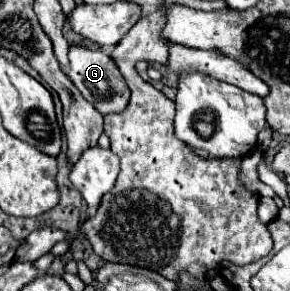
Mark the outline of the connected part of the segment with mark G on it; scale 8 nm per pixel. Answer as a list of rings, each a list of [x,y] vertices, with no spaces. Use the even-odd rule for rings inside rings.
[[[74,43],[74,45],[70,45],[68,59],[70,59],[70,73],[68,73],[68,77],[78,87],[82,97],[86,101],[90,101],[102,115],[118,113],[118,111],[122,111],[128,105],[130,89],[126,85],[126,81],[122,79],[116,63],[104,51],[100,51],[100,49],[94,51],[94,49],[88,49],[84,45],[76,45]]]

